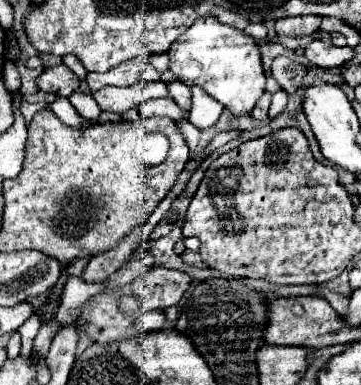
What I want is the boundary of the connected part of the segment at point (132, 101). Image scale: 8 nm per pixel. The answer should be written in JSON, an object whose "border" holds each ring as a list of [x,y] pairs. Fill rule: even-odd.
{"border":[[[138,80],[132,86],[124,86],[124,88],[106,86],[98,90],[98,94],[92,94],[92,96],[102,110],[124,114],[132,106],[138,106],[140,102],[144,102],[140,96],[142,92],[152,92],[152,90],[162,90],[162,96],[158,98],[168,98],[166,82],[146,82],[146,80]]]}

